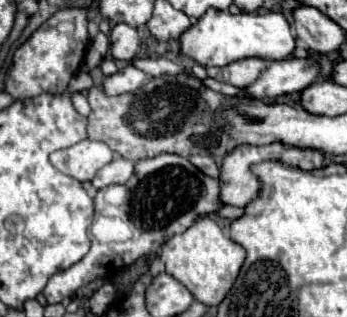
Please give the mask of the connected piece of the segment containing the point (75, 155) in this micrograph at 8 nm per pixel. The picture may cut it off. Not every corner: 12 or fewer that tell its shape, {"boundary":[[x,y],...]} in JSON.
{"boundary":[[83,139],[51,153],[65,175],[91,181],[113,159],[107,143]]}

